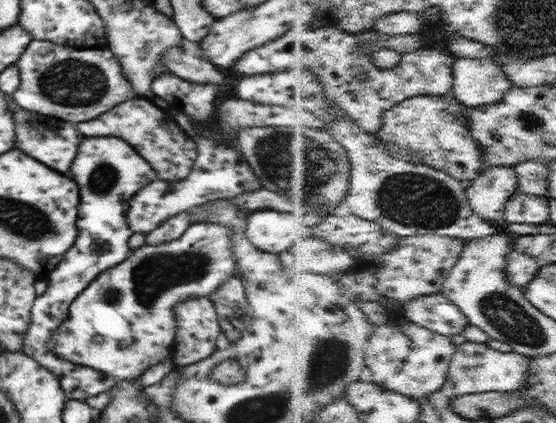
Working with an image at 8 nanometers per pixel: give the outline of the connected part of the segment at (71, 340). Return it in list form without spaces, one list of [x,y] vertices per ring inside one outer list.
[[[191,224],[182,236],[164,244],[145,243],[128,258],[92,281],[69,306],[68,318],[51,333],[49,345],[63,358],[106,372],[113,378],[138,378],[152,365],[172,358],[175,351],[175,304],[189,298],[208,297],[229,278],[238,275],[232,250],[232,230],[220,224]]]

